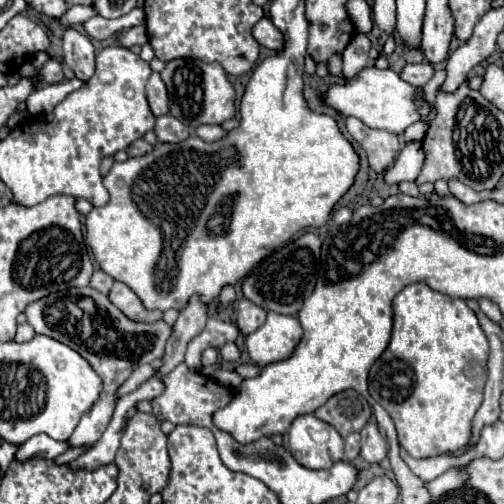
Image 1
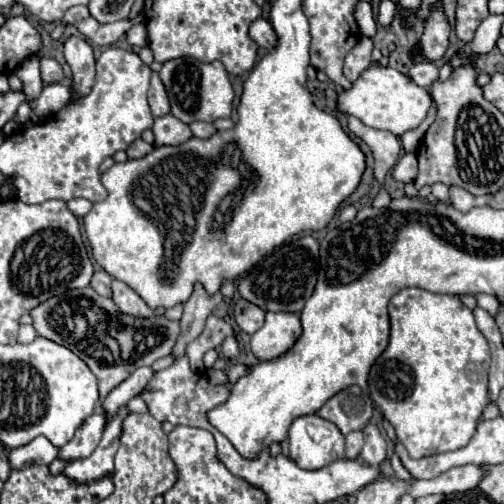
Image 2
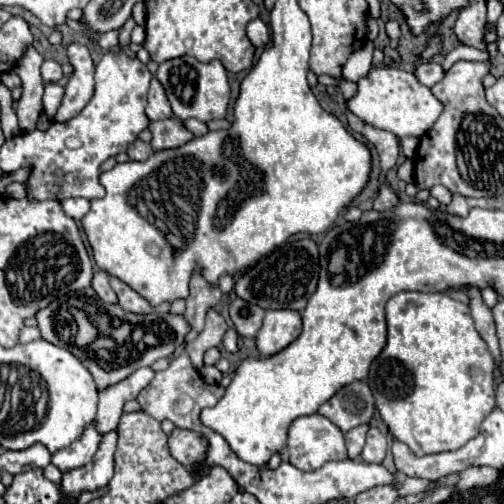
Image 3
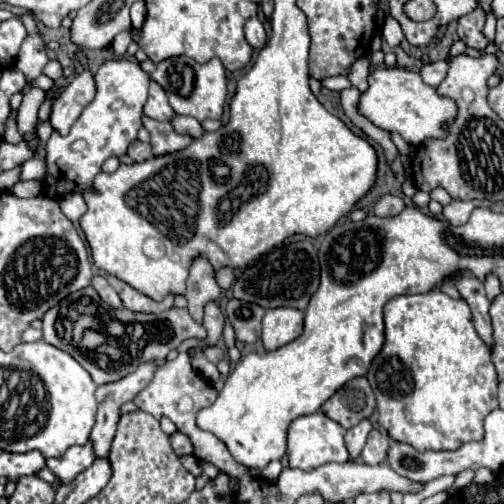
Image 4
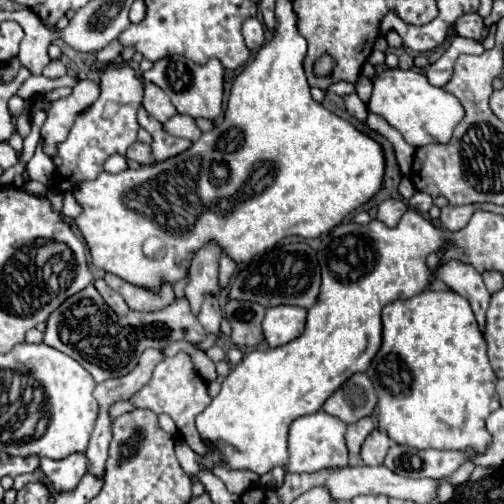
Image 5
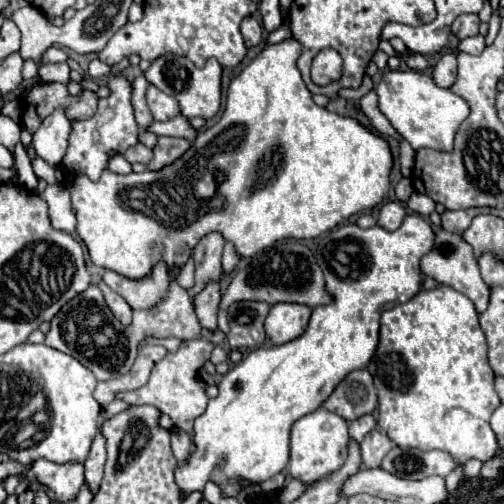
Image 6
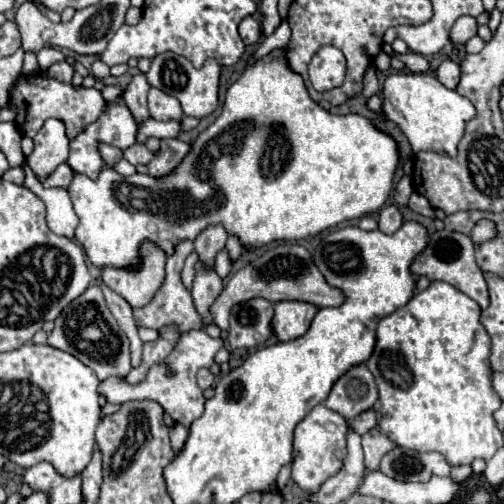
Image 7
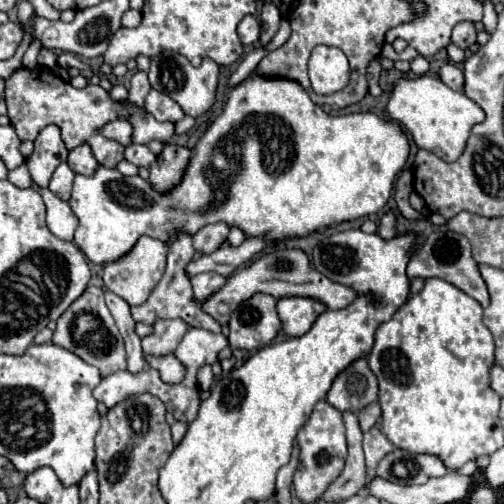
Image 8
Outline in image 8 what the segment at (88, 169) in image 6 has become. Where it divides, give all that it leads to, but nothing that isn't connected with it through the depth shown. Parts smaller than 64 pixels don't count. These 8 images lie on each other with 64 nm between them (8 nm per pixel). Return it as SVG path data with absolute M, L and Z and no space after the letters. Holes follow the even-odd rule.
M124 118L110 120L108 124L104 124L100 128L100 134L106 136L108 140L116 140L122 146L132 144L132 124L130 124L130 120L124 120ZM80 144L80 146L76 146L76 148L70 150L68 166L70 166L76 174L92 176L100 164L98 164L98 160L92 156L92 148L88 148L88 144Z

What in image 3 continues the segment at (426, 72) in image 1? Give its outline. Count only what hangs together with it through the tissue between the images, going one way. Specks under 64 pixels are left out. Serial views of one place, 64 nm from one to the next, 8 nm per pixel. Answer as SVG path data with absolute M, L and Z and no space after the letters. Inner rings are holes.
M424 62L424 64L420 64L420 66L414 70L414 76L420 80L420 84L424 84L424 86L430 88L430 86L434 86L436 82L442 80L444 72L442 72L440 64L436 64L436 62Z

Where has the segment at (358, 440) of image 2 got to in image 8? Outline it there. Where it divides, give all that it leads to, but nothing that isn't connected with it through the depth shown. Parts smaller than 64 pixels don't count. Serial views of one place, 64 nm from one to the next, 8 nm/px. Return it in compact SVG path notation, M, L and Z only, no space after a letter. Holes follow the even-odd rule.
M378 402L368 404L366 408L362 408L362 410L358 412L358 422L360 422L362 432L368 432L368 428L372 428L378 418L380 418L380 404L378 404Z

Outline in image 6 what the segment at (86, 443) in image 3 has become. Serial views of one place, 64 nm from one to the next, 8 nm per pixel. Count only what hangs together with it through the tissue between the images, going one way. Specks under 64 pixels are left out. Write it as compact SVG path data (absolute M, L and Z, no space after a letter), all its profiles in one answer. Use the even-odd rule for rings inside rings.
M36 460L26 474L36 482L46 484L60 502L76 498L80 486L84 484L82 464L52 464L50 460Z

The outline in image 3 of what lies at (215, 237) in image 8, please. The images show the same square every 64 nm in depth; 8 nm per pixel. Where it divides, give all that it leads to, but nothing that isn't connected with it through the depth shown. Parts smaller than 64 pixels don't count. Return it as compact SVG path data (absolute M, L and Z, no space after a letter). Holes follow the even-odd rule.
M194 272L192 280L190 280L190 296L186 298L186 312L184 312L184 318L190 324L190 332L184 338L184 342L194 340L202 332L208 308L214 308L220 302L220 298L222 298L222 292L218 288L210 286L200 276L200 272Z

